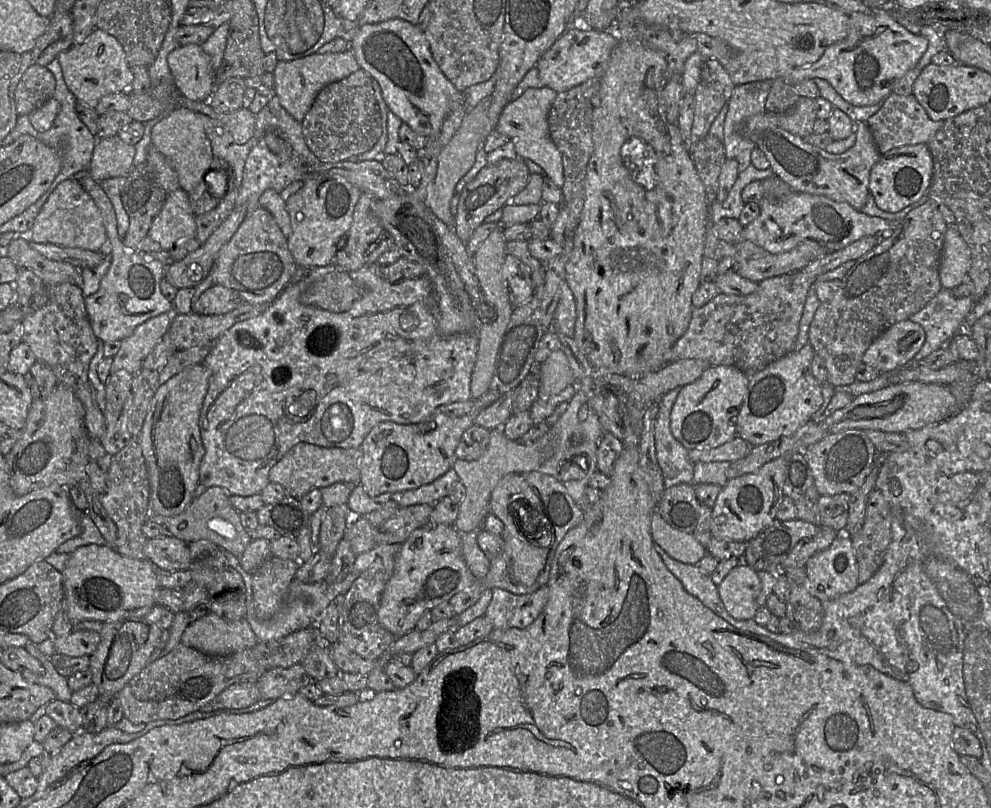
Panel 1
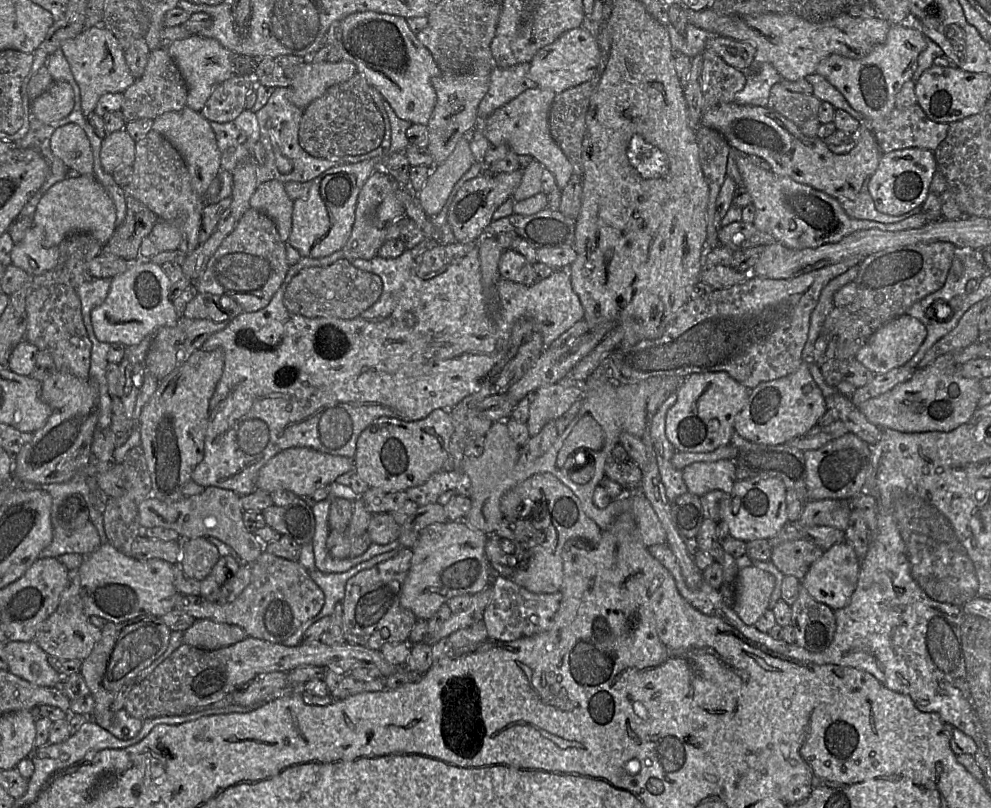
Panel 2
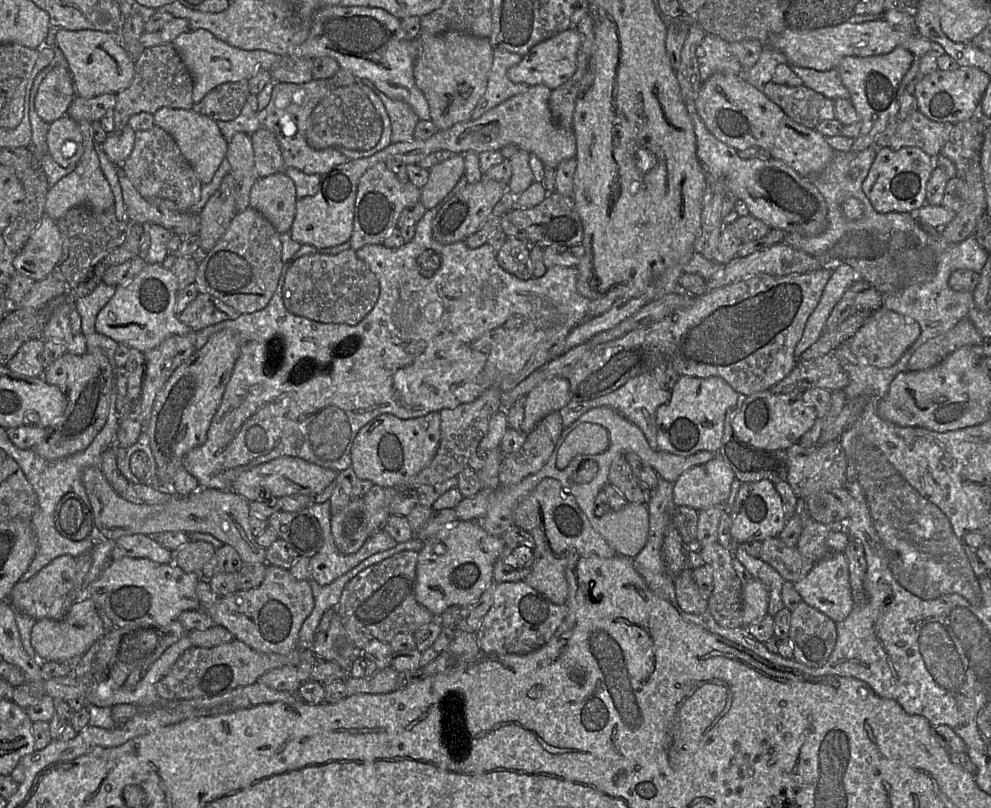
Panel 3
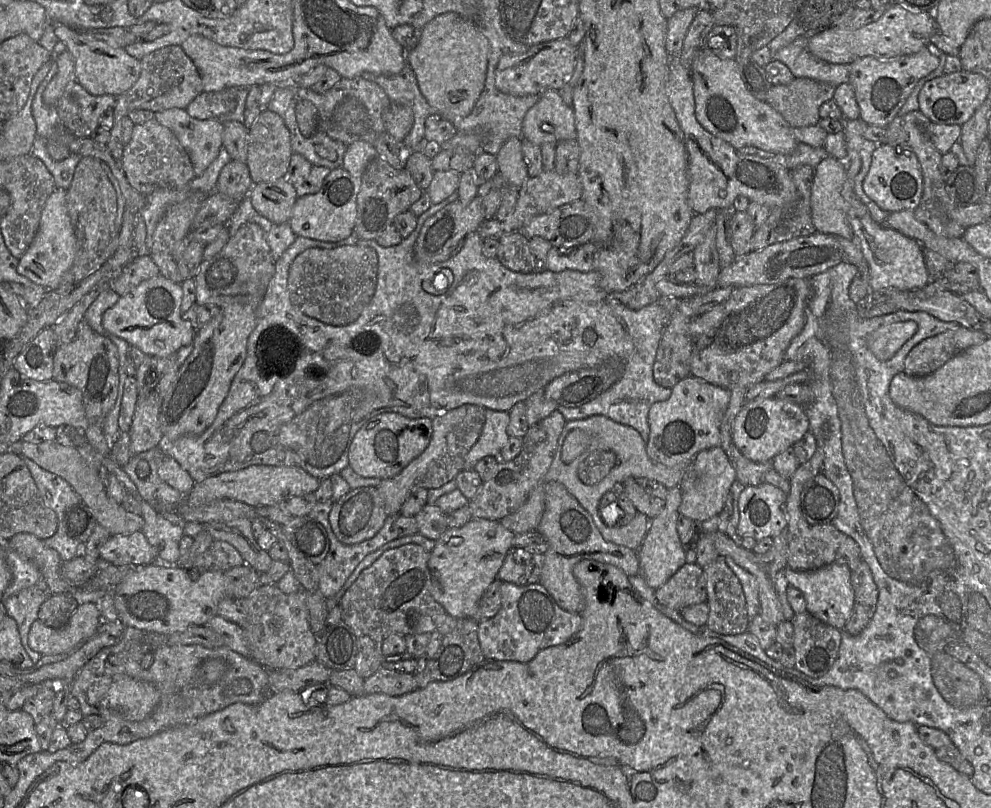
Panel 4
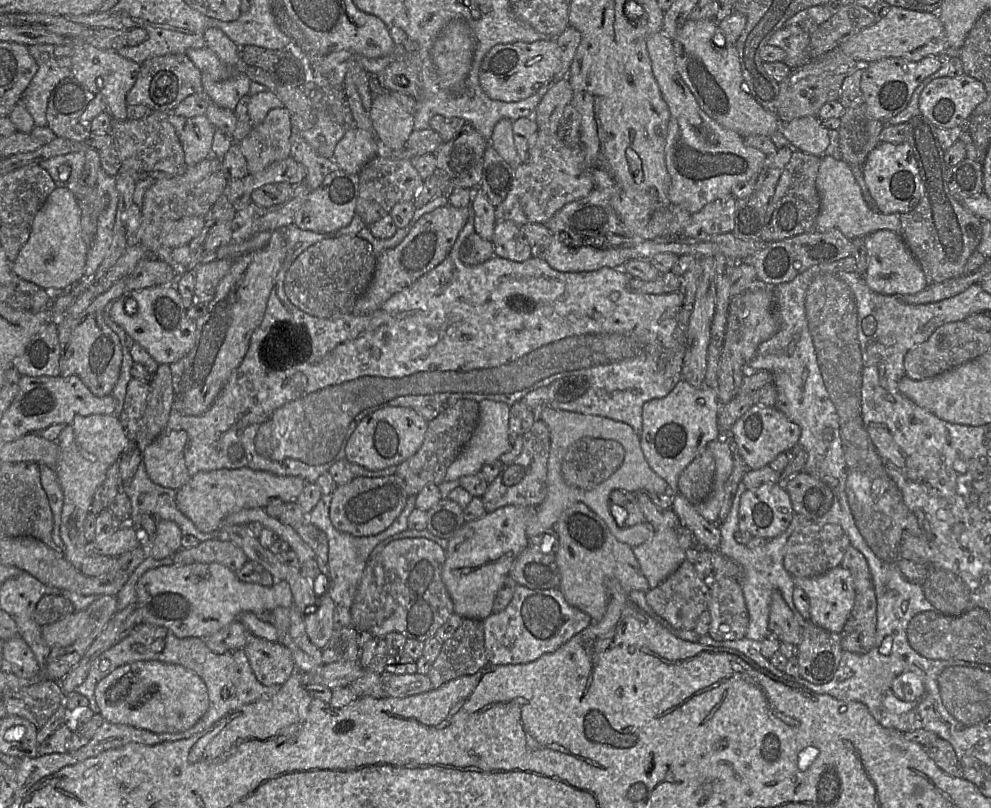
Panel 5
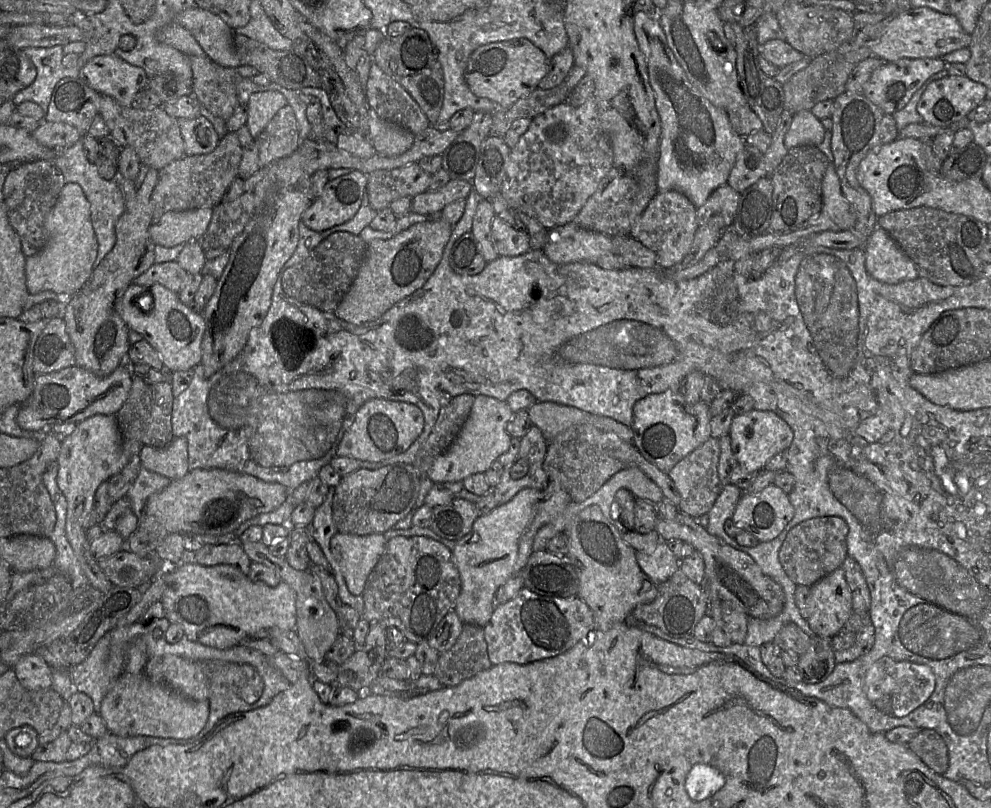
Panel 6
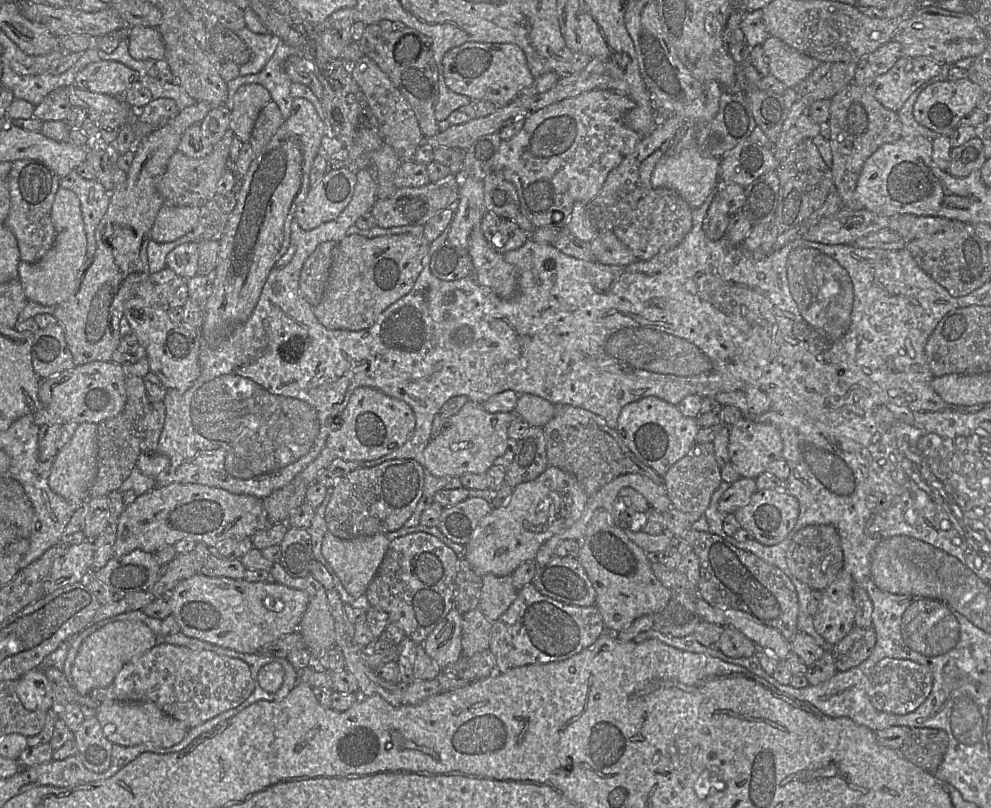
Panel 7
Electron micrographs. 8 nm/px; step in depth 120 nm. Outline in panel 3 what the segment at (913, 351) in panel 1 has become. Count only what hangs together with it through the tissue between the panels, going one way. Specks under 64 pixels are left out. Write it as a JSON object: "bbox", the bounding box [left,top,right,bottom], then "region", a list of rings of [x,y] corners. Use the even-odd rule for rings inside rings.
{"bbox":[847,308,920,367],"region":[[[879,308],[870,314],[866,322],[847,342],[853,353],[864,357],[870,364],[876,367],[890,367],[901,358],[920,333],[920,325],[914,319],[889,309]]]}

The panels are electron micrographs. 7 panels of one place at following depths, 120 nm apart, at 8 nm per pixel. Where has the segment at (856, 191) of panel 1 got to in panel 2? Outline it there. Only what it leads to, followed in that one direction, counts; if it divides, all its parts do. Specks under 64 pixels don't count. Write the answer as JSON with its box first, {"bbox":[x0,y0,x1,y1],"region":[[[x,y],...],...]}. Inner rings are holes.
{"bbox":[699,102,882,199],"region":[[[728,102],[704,110],[699,125],[717,131],[732,148],[763,158],[770,170],[798,183],[809,185],[835,198],[855,199],[864,182],[878,167],[882,152],[867,123],[856,134],[856,145],[846,154],[834,154],[818,136],[804,135],[798,126],[763,106]]]}

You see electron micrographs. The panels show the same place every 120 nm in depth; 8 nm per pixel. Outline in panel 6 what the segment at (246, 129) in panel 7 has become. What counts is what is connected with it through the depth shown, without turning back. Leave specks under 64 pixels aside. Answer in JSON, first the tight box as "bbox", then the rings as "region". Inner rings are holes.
{"bbox":[247,90,287,137],"region":[[[275,90],[254,92],[247,102],[247,121],[252,137],[257,137],[276,112],[287,105],[285,96]]]}

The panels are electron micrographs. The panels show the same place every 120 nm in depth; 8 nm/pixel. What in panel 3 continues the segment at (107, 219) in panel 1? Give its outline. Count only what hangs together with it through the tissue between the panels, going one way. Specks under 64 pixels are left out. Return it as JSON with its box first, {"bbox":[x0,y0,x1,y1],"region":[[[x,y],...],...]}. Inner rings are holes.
{"bbox":[46,116,191,353],"region":[[[63,116],[50,124],[46,141],[53,160],[64,168],[76,165],[83,154],[79,125],[69,116]],[[146,264],[135,277],[116,287],[113,297],[99,311],[95,329],[118,344],[144,353],[172,335],[186,335],[191,331],[175,313],[177,294],[177,278],[171,271],[161,264]]]}

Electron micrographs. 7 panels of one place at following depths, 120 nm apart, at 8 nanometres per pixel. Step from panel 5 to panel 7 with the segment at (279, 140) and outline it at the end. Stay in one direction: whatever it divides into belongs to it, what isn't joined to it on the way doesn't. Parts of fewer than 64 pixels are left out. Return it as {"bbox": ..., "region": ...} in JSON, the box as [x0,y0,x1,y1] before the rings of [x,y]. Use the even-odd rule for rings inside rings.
{"bbox":[249,100,284,157],"region":[[[272,100],[261,110],[249,140],[255,157],[266,147],[284,121],[278,105]]]}

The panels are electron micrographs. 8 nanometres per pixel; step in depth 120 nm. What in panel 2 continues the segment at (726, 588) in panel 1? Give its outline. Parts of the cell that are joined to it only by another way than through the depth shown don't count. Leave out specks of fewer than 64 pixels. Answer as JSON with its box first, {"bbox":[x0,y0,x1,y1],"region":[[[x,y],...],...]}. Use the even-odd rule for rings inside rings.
{"bbox":[732,566,775,625],"region":[[[753,566],[737,571],[732,609],[746,625],[753,625],[767,609],[775,578]]]}

